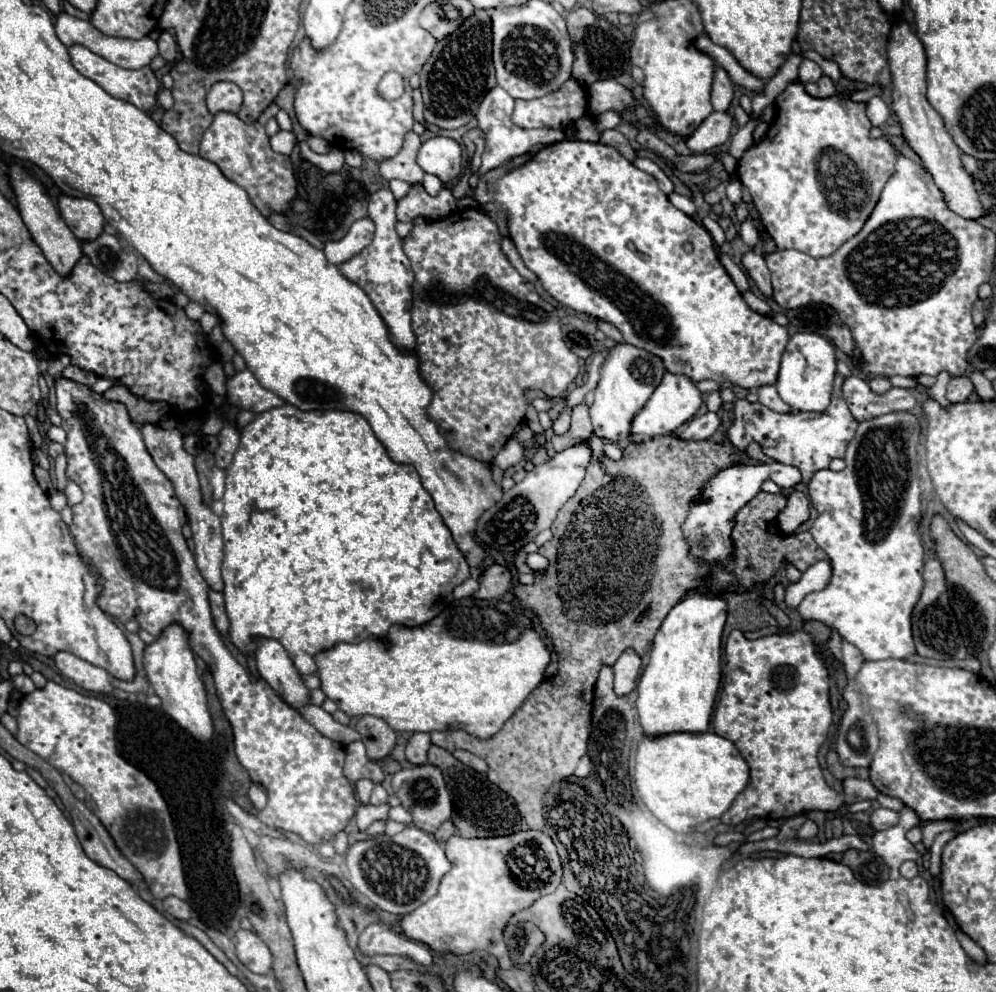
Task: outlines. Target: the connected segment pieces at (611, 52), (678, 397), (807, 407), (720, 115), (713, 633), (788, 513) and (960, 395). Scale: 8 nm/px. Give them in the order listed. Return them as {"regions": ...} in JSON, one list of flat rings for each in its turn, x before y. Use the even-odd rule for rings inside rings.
{"regions":[[[578,8,568,12,566,24,568,24,568,34,572,38,572,48,574,48,572,78,578,80,582,86,590,86,600,78,618,78,628,70,630,44,626,36,620,32,620,28,612,26,604,16,600,18,588,8]],[[666,372,658,388,652,392,650,400,632,418,632,434,644,434,644,436,668,434,678,426,682,426,684,422,688,422,698,412,700,406,702,406,702,392,696,388,696,384,684,374]],[[794,334,782,354,780,372,776,378,776,388,780,398,800,412,824,412,830,404,832,384,836,376,836,354,828,338,820,334]],[[712,112,688,138,686,146,692,152,706,152,710,148,722,146,730,138,732,118,728,112]],[[710,574,704,576,704,584,696,590,688,590,688,594,668,612,662,626,658,628,650,660,640,676,638,682,638,700,636,708,640,714,640,724,644,734,648,736,662,736,670,732,706,732,709,729,710,716,714,710,714,700,720,686,721,670,721,644,724,624,726,624,726,602,722,596,710,596,708,586,712,578]],[[794,490,788,496,788,502,784,506,784,510,778,514,778,526,784,534,792,534,802,522,806,522,810,516,810,502,808,498]],[[966,375,952,377,948,388,949,402,964,402,972,394,974,386]]]}

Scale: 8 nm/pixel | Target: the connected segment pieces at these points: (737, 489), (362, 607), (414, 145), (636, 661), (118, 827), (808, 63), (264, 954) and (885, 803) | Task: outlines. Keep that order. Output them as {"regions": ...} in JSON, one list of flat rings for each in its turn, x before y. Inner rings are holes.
{"regions":[[[780,462,772,464,736,464,720,470,714,474,700,490,698,500,692,502,688,516,682,524,682,534,688,540,690,558,696,558,704,564,726,564,732,558,734,542,732,542,732,528,734,528,734,516,740,508,744,508,758,492,764,480,776,482,780,488,794,488,802,478,800,470,794,466,786,466]],[[292,404,272,408,254,416,254,420,240,432,240,446,226,476,224,492,224,514,222,514,222,536,224,536,224,602,230,618,230,642,247,656,254,656,254,637,274,638,290,652,292,662,300,674,314,674,314,654,332,648,338,642,360,642,368,636,384,638,392,624,420,626,436,618,454,600,452,590,466,578,470,568,462,552,458,550,448,526,438,514,432,496,422,486,420,476,412,464,394,462,386,448,376,440,370,424,364,416,346,410,308,410,302,412]],[[408,132,404,136,404,146,402,150,380,162,380,174,382,178,386,180,392,180,392,178,398,178,398,180,404,180,404,182,422,182,422,176,424,176,424,170,420,170,420,166,416,164,416,154,420,150,420,144,422,144,422,138,416,134,416,132]],[[634,650,622,652,622,656,616,660,616,666,612,666,612,670,616,672,616,676,614,676,614,692,618,696,626,696,636,688,640,666,642,666,642,660]],[[48,680,44,688,36,688,34,692,26,694,20,700,16,720,18,720,18,732,16,732,18,742,24,744,26,748,30,748,40,758,44,758,56,770,66,772,74,782,78,782,86,790,86,806,106,826,108,834,112,836,114,844,124,854,124,858,142,874,144,884,150,890,150,894,160,900,166,896,176,896,176,898,186,900,188,886,184,880,180,846,176,840,174,822,172,822,168,804,164,802,158,786,142,770,128,764,118,754,118,750,116,750,116,714,114,714,112,706,108,702,104,702,102,698,84,696,72,688,66,688,66,686,60,686,52,680]],[[802,60,802,64,800,64,800,72,798,72,798,78,800,78,800,82,816,82,818,78,822,76,822,70,820,70,820,66,816,64,816,62,812,62,812,60]],[[250,930,236,932,236,956,254,974,268,974,272,970,272,954,268,946]],[[878,794,876,800,882,808,890,808,890,810,896,810,896,812,900,812,904,808,904,804,898,798,892,798,892,796,886,796,886,794]]]}

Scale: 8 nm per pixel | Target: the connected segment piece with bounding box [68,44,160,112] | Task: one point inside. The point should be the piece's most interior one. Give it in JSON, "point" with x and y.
{"point":[140,87]}

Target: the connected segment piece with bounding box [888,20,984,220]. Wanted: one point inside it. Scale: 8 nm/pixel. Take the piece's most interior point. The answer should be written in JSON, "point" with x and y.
{"point":[924,129]}

